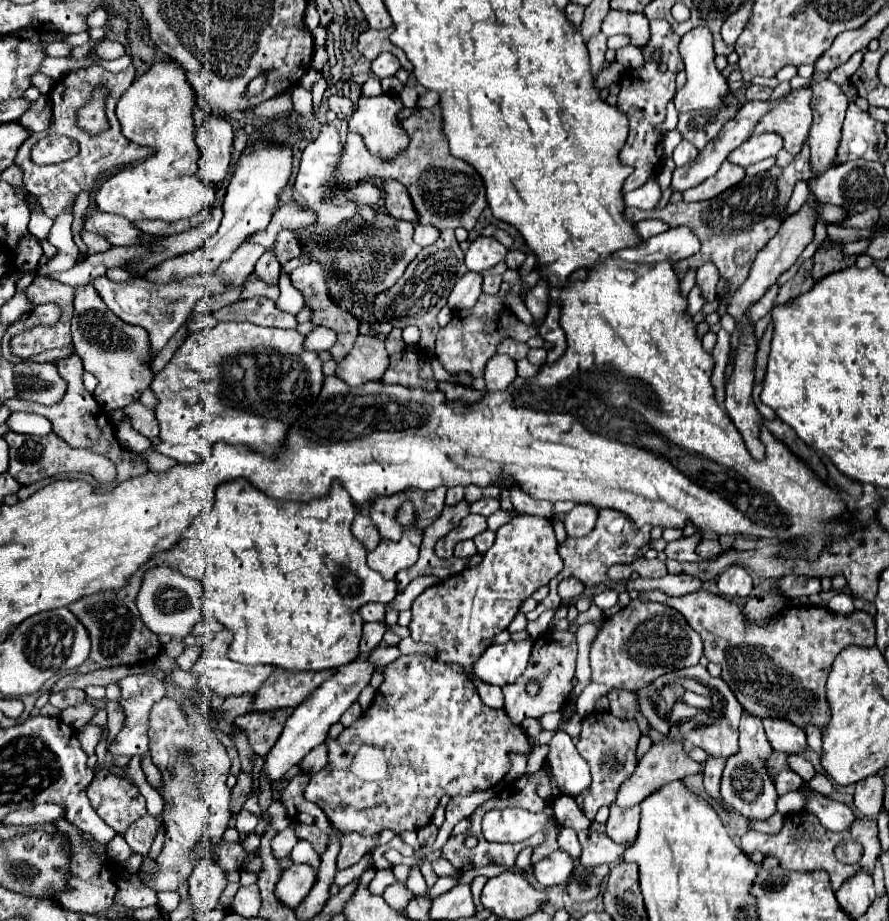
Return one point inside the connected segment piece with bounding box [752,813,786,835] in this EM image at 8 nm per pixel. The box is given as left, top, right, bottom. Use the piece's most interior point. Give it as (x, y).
(774, 824)

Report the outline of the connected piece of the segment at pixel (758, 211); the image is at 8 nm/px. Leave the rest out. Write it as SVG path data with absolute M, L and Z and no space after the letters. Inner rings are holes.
M804 145L802 151L794 157L794 161L788 167L772 167L766 173L744 177L738 185L730 187L728 191L720 193L714 199L698 201L698 203L668 203L664 209L648 211L650 219L662 219L670 227L674 225L688 225L698 235L702 249L692 255L690 259L684 259L676 263L676 273L682 279L686 271L702 267L706 261L714 263L720 269L720 275L732 283L730 293L744 283L748 277L750 265L756 259L758 251L772 239L780 227L780 215L784 213L784 207L792 195L792 189L798 181L808 181L814 177L814 171L810 167L810 147Z

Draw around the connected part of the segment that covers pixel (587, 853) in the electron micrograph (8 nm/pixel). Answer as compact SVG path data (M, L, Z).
M596 829L578 831L578 839L582 843L580 863L584 867L596 867L596 865L602 865L602 863L614 863L630 847L628 843L610 841L610 837L606 833L600 833Z

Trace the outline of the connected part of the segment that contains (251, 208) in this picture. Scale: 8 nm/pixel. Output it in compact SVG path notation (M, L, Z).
M268 143L246 147L228 183L228 191L224 199L224 217L222 217L222 225L216 231L216 235L212 235L202 247L198 247L192 253L166 259L156 269L148 271L146 277L152 281L166 283L170 279L184 279L188 275L198 275L198 273L212 275L216 267L220 267L220 263L228 259L228 255L232 255L232 251L236 251L240 243L246 241L248 235L252 235L258 229L268 227L272 211L276 211L276 205L278 205L278 195L282 195L282 191L286 189L290 173L292 173L290 147L268 145Z

